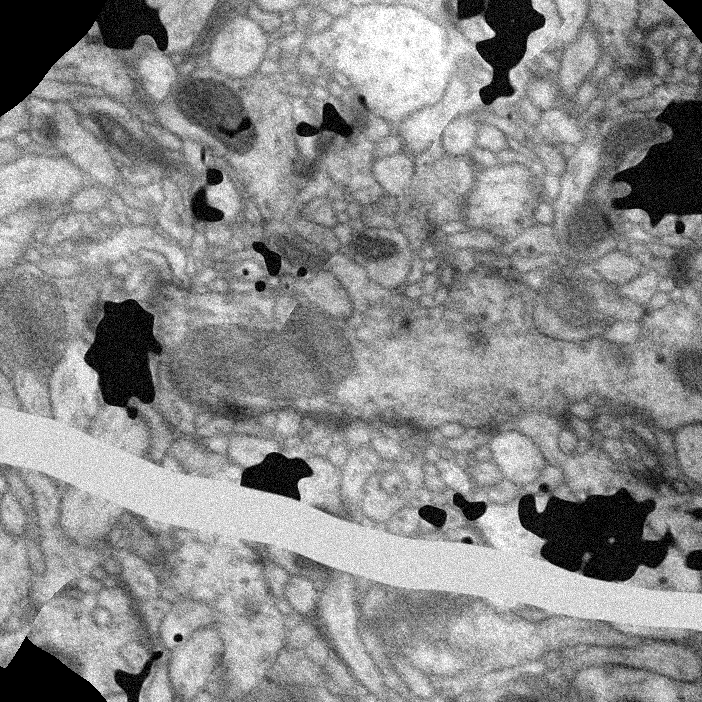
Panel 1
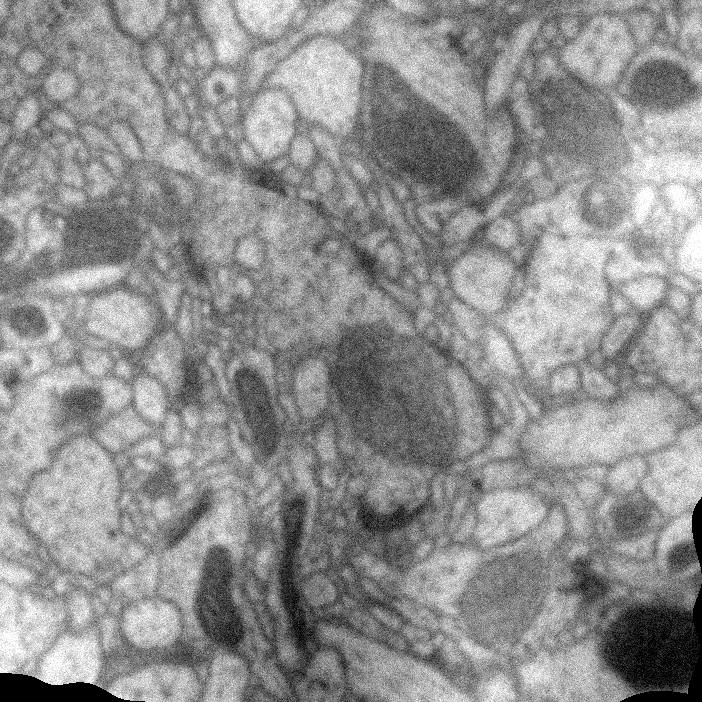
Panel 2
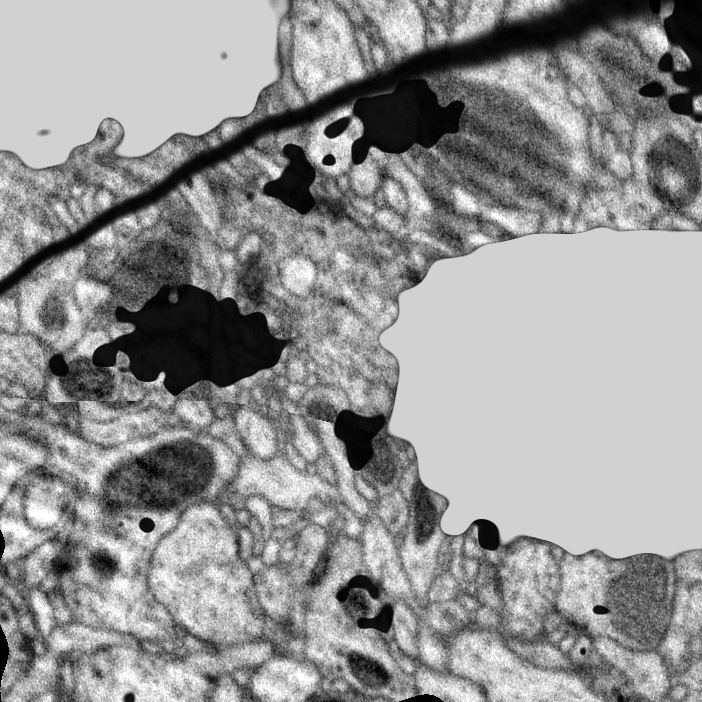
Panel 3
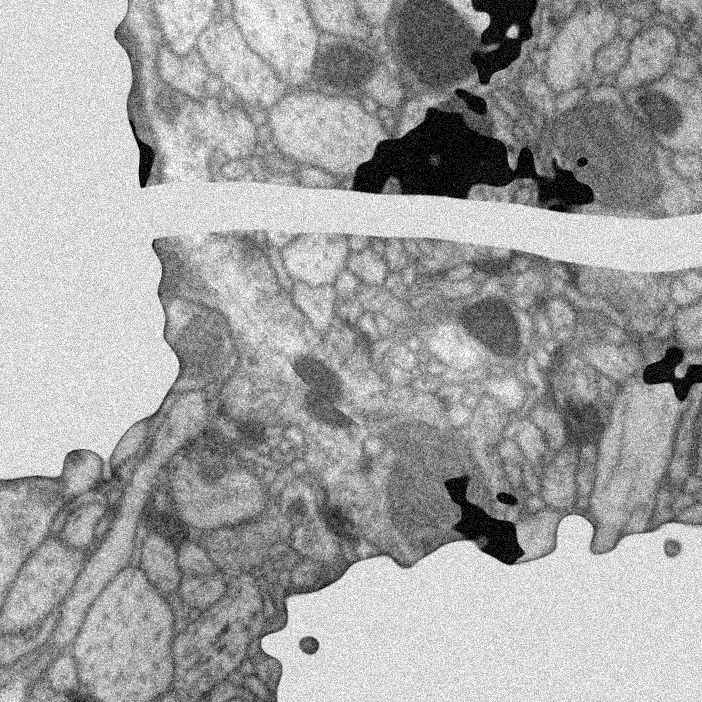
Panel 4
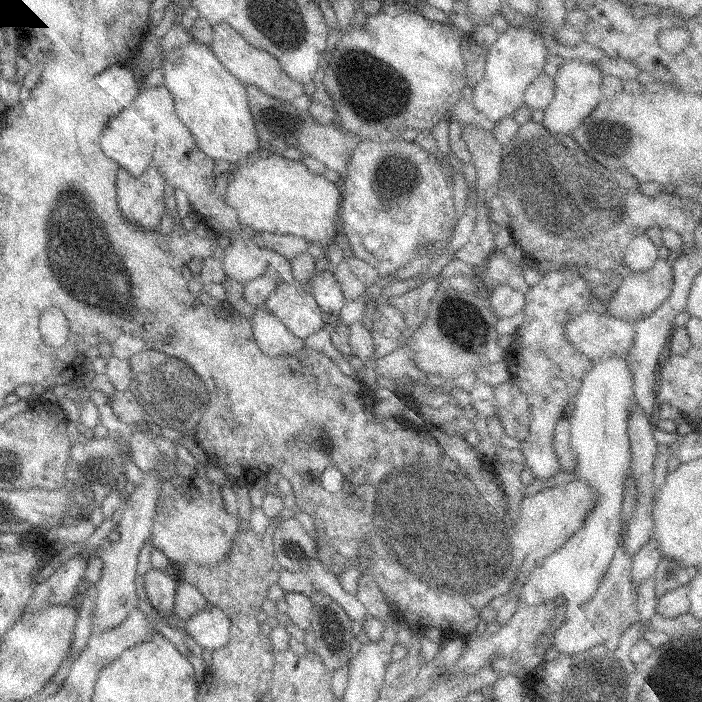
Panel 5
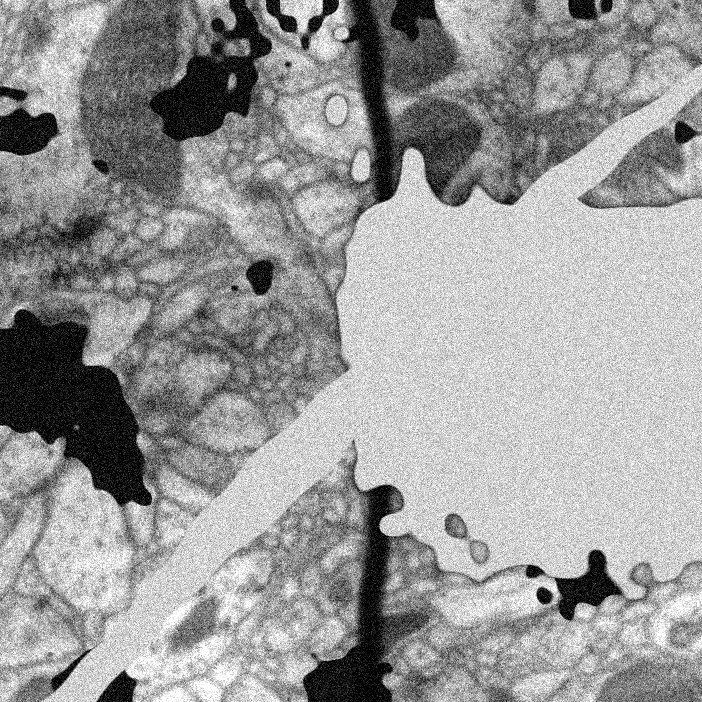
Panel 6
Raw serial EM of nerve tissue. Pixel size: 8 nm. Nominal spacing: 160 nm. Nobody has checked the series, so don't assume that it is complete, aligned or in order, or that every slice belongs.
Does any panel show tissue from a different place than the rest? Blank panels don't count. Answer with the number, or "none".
none

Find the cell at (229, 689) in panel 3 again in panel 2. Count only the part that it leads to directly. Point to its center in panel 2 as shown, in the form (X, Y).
(81, 614)

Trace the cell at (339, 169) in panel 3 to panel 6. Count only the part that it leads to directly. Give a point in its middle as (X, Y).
(322, 206)

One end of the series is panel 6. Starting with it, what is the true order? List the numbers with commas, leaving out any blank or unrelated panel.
6, 4, 5, 1, 2, 3

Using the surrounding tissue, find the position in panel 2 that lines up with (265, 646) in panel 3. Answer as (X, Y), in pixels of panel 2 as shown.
(130, 594)

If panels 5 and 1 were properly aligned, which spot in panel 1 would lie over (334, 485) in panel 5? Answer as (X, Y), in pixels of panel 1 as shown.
(391, 329)

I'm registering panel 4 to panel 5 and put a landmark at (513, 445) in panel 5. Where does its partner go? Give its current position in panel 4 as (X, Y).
(539, 460)

